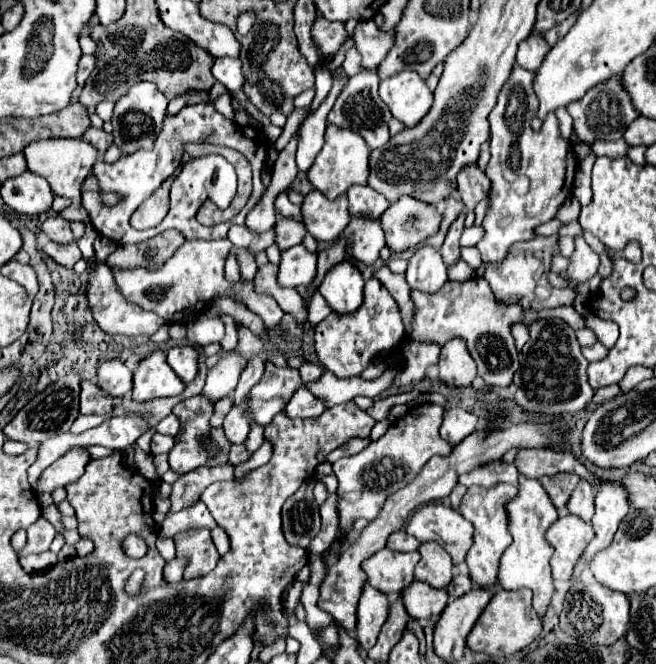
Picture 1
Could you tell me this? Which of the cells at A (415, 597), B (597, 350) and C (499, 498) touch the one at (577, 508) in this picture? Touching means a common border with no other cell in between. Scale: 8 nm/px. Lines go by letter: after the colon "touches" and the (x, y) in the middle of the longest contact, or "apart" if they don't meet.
A: apart
B: apart
C: apart

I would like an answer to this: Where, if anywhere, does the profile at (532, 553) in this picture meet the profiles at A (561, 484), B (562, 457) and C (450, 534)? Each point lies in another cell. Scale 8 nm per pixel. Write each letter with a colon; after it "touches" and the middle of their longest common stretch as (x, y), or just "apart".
A: touches (548, 496)
B: touches (528, 477)
C: apart

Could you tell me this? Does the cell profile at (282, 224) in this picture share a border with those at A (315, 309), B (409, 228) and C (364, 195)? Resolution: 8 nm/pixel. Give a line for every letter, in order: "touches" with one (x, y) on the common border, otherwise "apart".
A: apart
B: apart
C: apart

